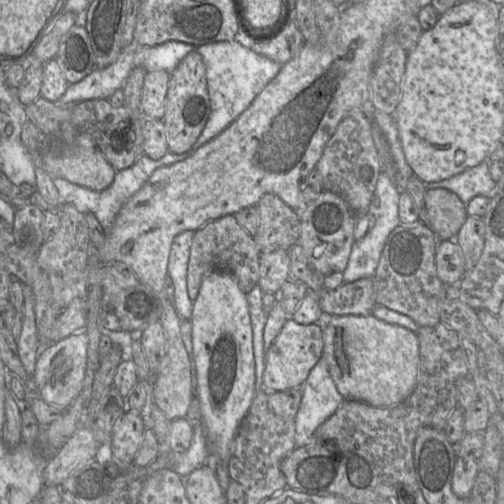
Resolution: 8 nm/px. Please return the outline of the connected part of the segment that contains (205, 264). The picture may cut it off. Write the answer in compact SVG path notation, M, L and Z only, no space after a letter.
M225 215L195 231L188 262L187 290L189 298L196 300L203 279L214 271L231 273L245 294L258 284L261 250L254 238L237 222L234 215Z

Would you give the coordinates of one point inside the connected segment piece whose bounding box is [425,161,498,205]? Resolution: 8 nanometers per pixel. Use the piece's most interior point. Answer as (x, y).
(475, 181)

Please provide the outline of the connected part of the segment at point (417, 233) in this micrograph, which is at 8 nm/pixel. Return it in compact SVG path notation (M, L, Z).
M422 222L400 224L389 235L374 274L375 302L410 317L420 328L440 322L443 283L437 275L436 247L440 240Z

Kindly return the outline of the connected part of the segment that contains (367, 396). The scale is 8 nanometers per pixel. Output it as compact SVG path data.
M322 313L318 323L323 324L323 357L337 391L345 400L364 402L372 407L389 408L406 400L416 388L419 368L418 336L411 330L377 319L373 314L366 316L331 316Z

